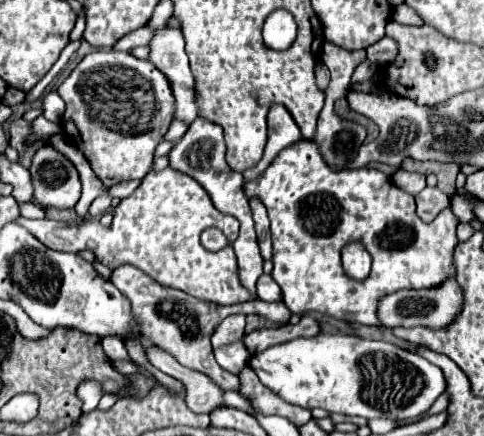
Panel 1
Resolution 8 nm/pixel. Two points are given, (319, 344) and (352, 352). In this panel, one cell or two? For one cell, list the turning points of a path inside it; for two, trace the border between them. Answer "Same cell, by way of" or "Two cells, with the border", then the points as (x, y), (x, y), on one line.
Same cell, by way of (336, 351)

